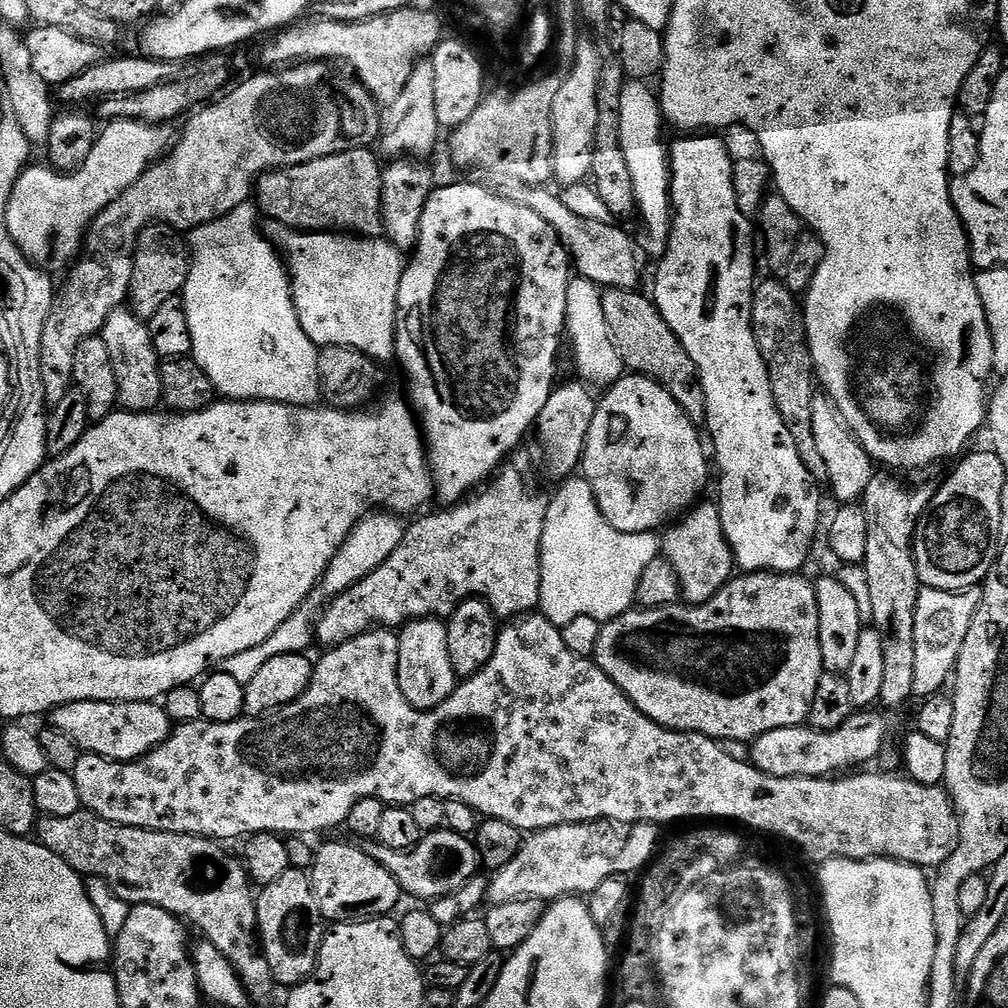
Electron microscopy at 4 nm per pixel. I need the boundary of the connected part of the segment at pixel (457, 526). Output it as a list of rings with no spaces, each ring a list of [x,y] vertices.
[[[528,447],[517,448],[505,459],[500,471],[491,480],[468,493],[459,504],[441,507],[441,512],[421,515],[416,518],[421,520],[409,523],[398,550],[394,550],[394,554],[390,554],[382,566],[325,603],[328,605],[324,613],[318,616],[314,624],[315,643],[324,644],[325,649],[330,649],[372,631],[374,626],[396,630],[410,620],[447,618],[461,602],[473,598],[487,602],[504,622],[535,613],[539,609],[542,594],[540,551],[542,534],[546,530],[549,497],[544,496],[540,489],[542,457],[535,447]]]

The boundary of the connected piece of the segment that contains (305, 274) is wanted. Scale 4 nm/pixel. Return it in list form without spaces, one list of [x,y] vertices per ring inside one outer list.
[[[277,220],[265,225],[263,235],[278,246],[288,269],[292,301],[303,306],[300,321],[306,326],[325,324],[336,332],[352,332],[351,347],[377,362],[391,361],[396,350],[398,290],[406,267],[401,249],[387,238],[293,230]]]

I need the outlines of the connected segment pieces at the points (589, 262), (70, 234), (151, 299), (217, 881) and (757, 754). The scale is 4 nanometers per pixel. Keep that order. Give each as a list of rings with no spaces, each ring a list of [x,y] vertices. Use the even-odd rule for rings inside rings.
[[[517,184],[510,192],[516,203],[534,210],[538,218],[552,227],[554,234],[563,242],[571,263],[579,275],[594,282],[602,290],[610,288],[639,289],[644,276],[644,252],[631,236],[615,228],[607,219],[595,220],[592,216],[579,216],[560,196],[555,196],[548,186]]]
[[[114,120],[103,125],[102,131],[94,142],[94,150],[90,150],[86,162],[82,162],[80,168],[61,174],[51,166],[43,166],[44,168],[28,166],[18,177],[5,210],[5,224],[8,227],[9,236],[27,263],[43,270],[60,267],[63,269],[81,251],[84,233],[92,225],[92,219],[103,208],[110,206],[114,198],[118,198],[126,189],[134,186],[134,182],[142,178],[144,171],[151,168],[169,151],[174,136],[171,136],[168,130],[167,127],[159,124],[145,124],[142,120]]]
[[[161,222],[142,229],[132,254],[132,277],[128,287],[130,307],[141,320],[147,322],[166,302],[177,299],[188,281],[189,257],[182,243],[181,233]],[[181,244],[181,245],[180,245]]]
[[[87,810],[70,818],[45,816],[38,824],[38,842],[62,858],[81,876],[105,880],[127,904],[153,904],[183,918],[210,941],[236,969],[253,1001],[272,996],[272,971],[258,947],[256,896],[243,863],[231,860],[221,845],[204,836],[155,832],[149,828],[106,822]]]
[[[857,711],[833,732],[822,732],[811,726],[770,730],[751,741],[750,763],[774,778],[828,778],[857,766],[871,765],[868,763],[883,750],[888,740],[888,720],[883,711],[876,711]]]

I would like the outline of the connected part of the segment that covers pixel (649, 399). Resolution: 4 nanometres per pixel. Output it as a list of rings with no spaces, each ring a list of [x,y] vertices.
[[[625,374],[603,393],[596,406],[594,422],[590,422],[582,476],[592,487],[598,506],[614,530],[626,534],[656,532],[687,513],[701,499],[700,491],[708,480],[710,460],[704,457],[706,444],[700,441],[696,432],[699,432],[697,425],[692,423],[682,406],[678,406],[676,399],[662,384],[649,376]]]

